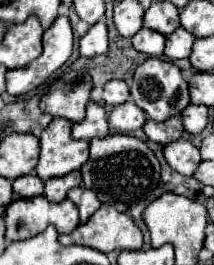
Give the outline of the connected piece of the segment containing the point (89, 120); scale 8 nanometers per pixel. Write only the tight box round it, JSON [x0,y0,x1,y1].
[72,103,108,141]

